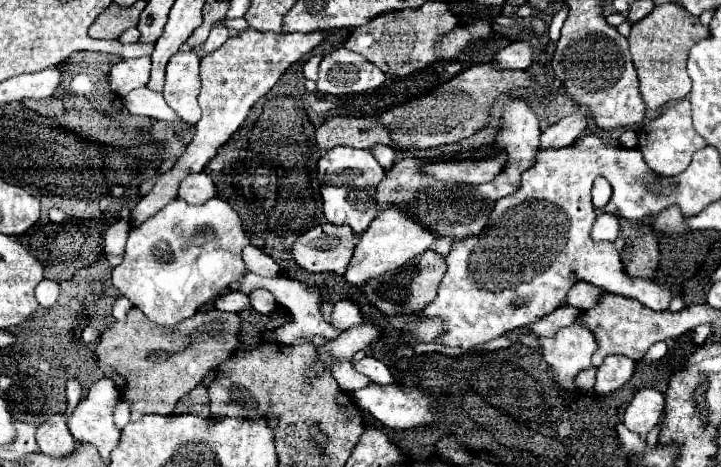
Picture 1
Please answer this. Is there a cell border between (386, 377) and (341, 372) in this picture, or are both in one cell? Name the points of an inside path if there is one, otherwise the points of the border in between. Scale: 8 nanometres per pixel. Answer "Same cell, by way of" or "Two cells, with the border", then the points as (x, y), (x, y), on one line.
Two cells, with the border (353, 364), (354, 368), (358, 372), (360, 372), (360, 374), (363, 374), (367, 379), (370, 379), (373, 383)

